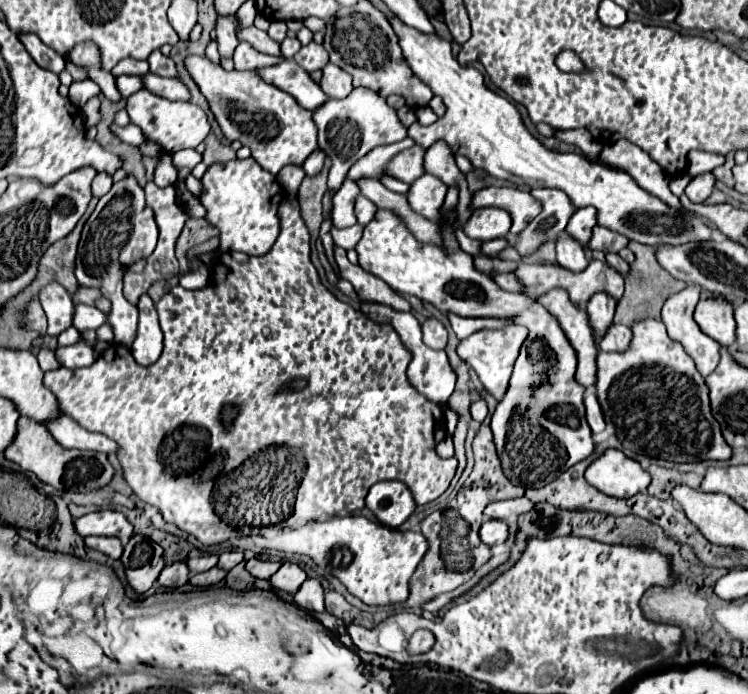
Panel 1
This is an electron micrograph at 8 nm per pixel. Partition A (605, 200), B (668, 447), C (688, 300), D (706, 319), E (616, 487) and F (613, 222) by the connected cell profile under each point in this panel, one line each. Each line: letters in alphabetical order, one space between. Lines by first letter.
A F
B
C
D
E

